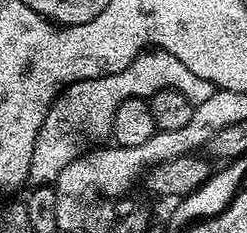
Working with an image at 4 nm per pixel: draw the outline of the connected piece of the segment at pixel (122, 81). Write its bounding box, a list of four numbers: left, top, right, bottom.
[29,49,218,181]

